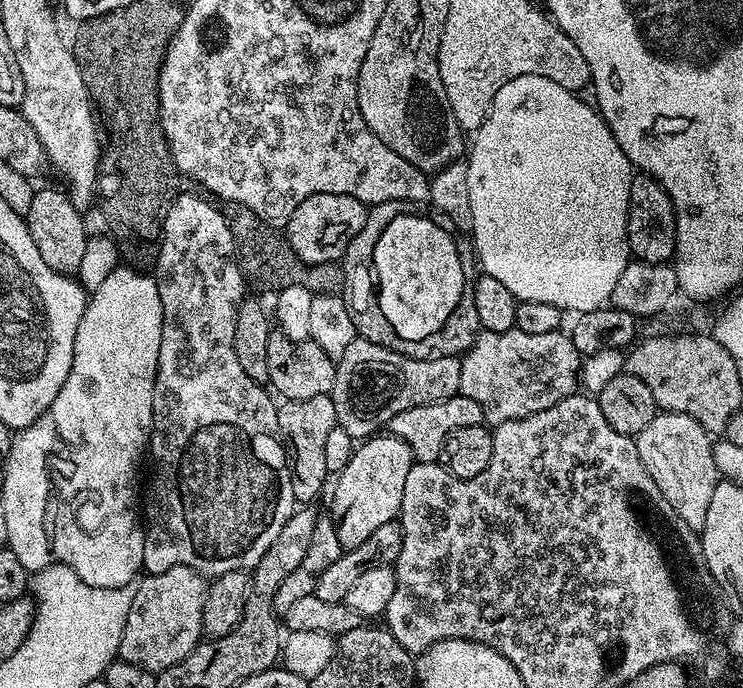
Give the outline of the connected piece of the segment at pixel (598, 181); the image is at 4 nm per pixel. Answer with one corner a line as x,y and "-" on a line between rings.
519,76
506,82
506,86
502,86
502,90
494,94
494,102
490,106
486,122
482,122
480,129
471,137
470,151
466,156
472,219
470,244
483,275
498,278
498,282
502,282
502,286
506,286
506,290
510,290
510,294
514,294
517,301
550,302
550,306
558,306
568,314
579,314
605,307
611,301
618,278
622,278
622,270
626,270
630,262
628,203
634,169
626,154
622,154
622,146
618,146
614,134
606,126
599,111
589,101
588,105
586,101
579,100
580,98
577,93
567,92
562,86
558,86
558,82
550,82
550,78
541,76

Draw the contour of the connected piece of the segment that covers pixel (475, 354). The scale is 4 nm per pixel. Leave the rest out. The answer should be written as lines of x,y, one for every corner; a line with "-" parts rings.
517,328
505,332
481,330
460,361
459,395
474,398
489,425
526,418
538,414
538,410
550,410
562,398
573,395
578,388
581,363
580,351
564,330
550,334
526,334

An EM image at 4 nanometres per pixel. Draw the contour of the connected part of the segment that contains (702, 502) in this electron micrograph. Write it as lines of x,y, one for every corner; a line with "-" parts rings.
657,411
654,422
634,437
636,449
642,458
642,466
654,478
658,490
674,506
676,515
681,516
691,528
701,529
706,522
706,510
714,495
718,473
712,446
713,437
690,414

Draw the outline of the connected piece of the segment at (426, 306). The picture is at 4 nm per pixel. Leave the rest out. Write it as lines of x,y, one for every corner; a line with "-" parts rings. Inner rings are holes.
427,214
399,216
382,230
372,259
378,301
387,322
404,340
430,338
444,328
463,293
461,251
455,238

